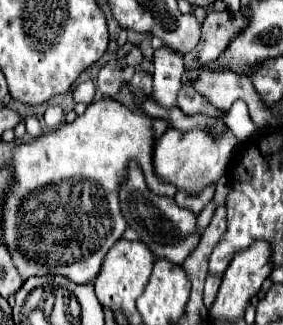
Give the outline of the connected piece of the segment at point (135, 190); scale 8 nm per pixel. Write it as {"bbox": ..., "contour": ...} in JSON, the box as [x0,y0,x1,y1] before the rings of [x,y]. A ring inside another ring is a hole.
{"bbox":[121,161,201,265],"contour":[[[131,161],[127,165],[127,175],[121,183],[121,213],[127,221],[127,227],[135,229],[139,233],[139,239],[153,251],[155,257],[167,259],[171,263],[181,265],[185,257],[197,247],[201,235],[197,233],[197,219],[191,215],[191,211],[177,207],[173,199],[153,195],[153,191],[147,187],[143,169],[139,163]]]}

